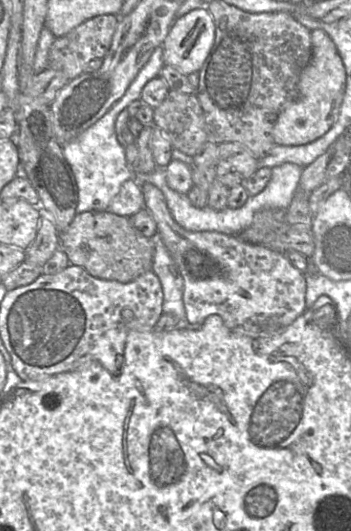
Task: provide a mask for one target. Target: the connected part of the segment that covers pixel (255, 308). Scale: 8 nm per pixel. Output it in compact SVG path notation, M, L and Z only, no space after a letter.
M144 183L141 190L145 208L157 224L157 236L166 246L183 278L183 304L185 322L190 327L200 326L213 314L219 315L231 331L251 338L267 337L292 324L305 310L305 274L296 269L286 254L273 251L263 245L251 244L235 235L215 231L188 231L171 216L165 196L152 183Z

